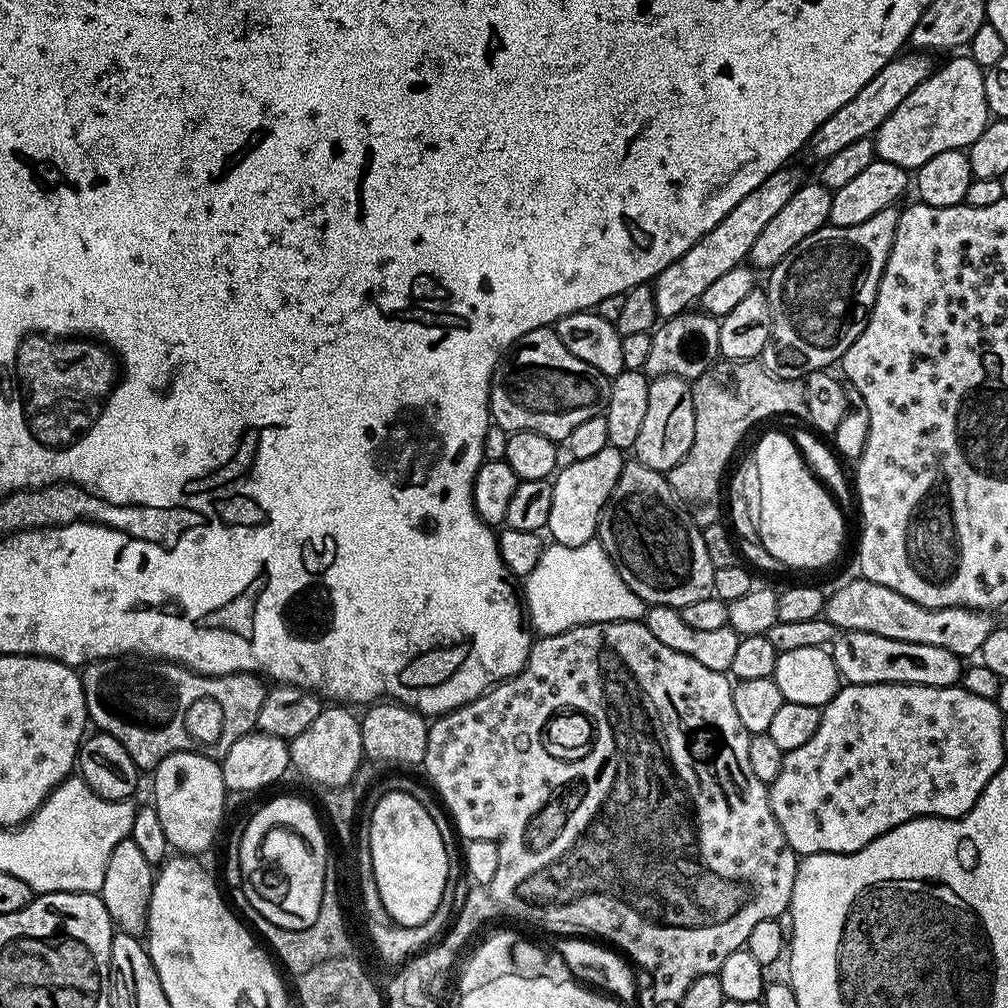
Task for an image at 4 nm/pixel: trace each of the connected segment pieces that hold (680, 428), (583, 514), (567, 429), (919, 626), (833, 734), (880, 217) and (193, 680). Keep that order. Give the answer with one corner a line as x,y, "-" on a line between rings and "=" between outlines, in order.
657,376
649,383
650,402
646,402
646,419
634,449
635,459
650,470
667,473
690,450
694,442
694,398
692,384
681,376
=
611,446
598,450
598,454
593,454
590,458
572,460
568,465
561,467
555,473
552,480
554,490
554,503
550,506
550,518
546,529
547,535
552,535
551,539
562,546
582,546
590,542
597,535
600,527
600,512
606,506
618,478
622,474
626,463
625,453
619,448
=
551,327
530,330
517,344
504,353
492,371
492,388
488,392
488,410
495,427
514,432
537,432
557,442
567,441
568,436
586,418
601,415
608,406
612,381
603,376
594,366
586,366
582,358
574,358
=
863,578
855,579
842,585
833,596
829,595
824,605
824,619
838,630
869,632
882,638
894,638
898,642
942,646
942,650
950,650
950,654
967,658
979,653
994,627
991,615
979,609
924,608
918,602
910,602
910,598
902,598
902,594
898,594
898,590
890,590
890,586
878,586
878,582
=
845,683
835,698
824,705
814,738
810,738
806,746
798,746
798,750
784,753
782,766
768,790
774,818
778,826
782,826
782,834
788,845
801,857
813,856
819,852
857,852
862,850
862,846
874,842
874,838
916,819
917,816
941,816
944,820
956,820
971,810
974,802
978,802
986,782
990,782
990,778
994,778
994,774
998,774
998,770
1005,767
1006,749
1002,746
1002,726
1005,722
995,700
978,698
978,694
970,694
963,686
935,688
917,684
=
893,206
878,210
874,218
866,218
866,222
858,222
858,226
820,228
810,234
810,238
802,238
802,242
782,258
782,262
770,269
766,291
772,311
772,337
764,347
762,363
771,376
777,376
779,380
799,381
810,372
831,369
835,360
836,363
843,361
854,338
858,338
868,325
868,315
872,312
886,262
892,253
900,213
901,209
=
155,658
94,660
83,669
82,679
89,721
96,724
99,731
118,738
140,770
155,769
157,764
175,752
197,752
211,760
220,760
226,750
238,742
238,738
256,728
258,710
262,710
266,691
265,681
251,672
203,676
182,664
161,662

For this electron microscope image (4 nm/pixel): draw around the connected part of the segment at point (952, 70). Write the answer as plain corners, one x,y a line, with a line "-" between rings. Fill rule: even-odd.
956,54
949,64
939,65
923,82
917,86
882,122
876,131
876,155
886,162
894,162
894,166
902,166
909,170
921,168
934,154
942,154
955,148
967,150
982,134
982,130
990,123
990,113
986,102
986,86
984,85
985,69
972,56

